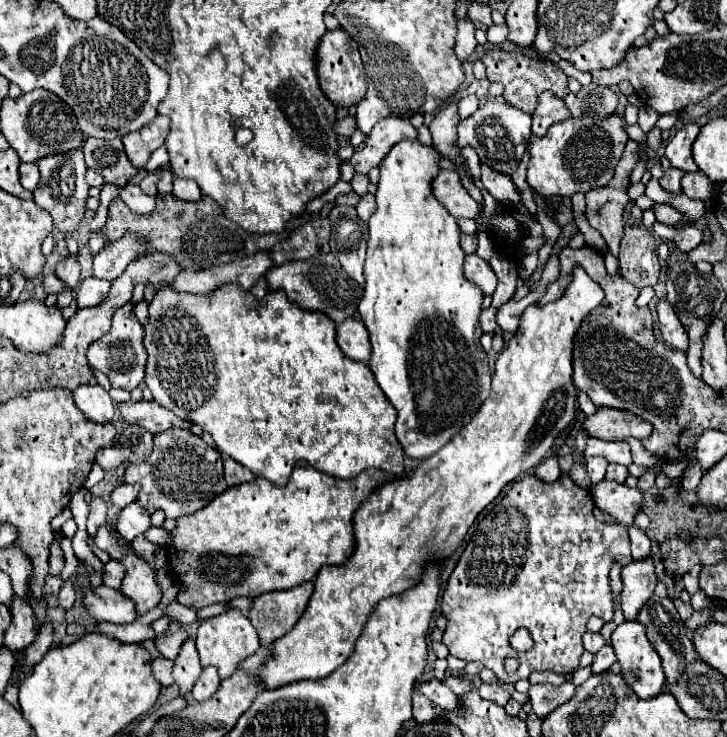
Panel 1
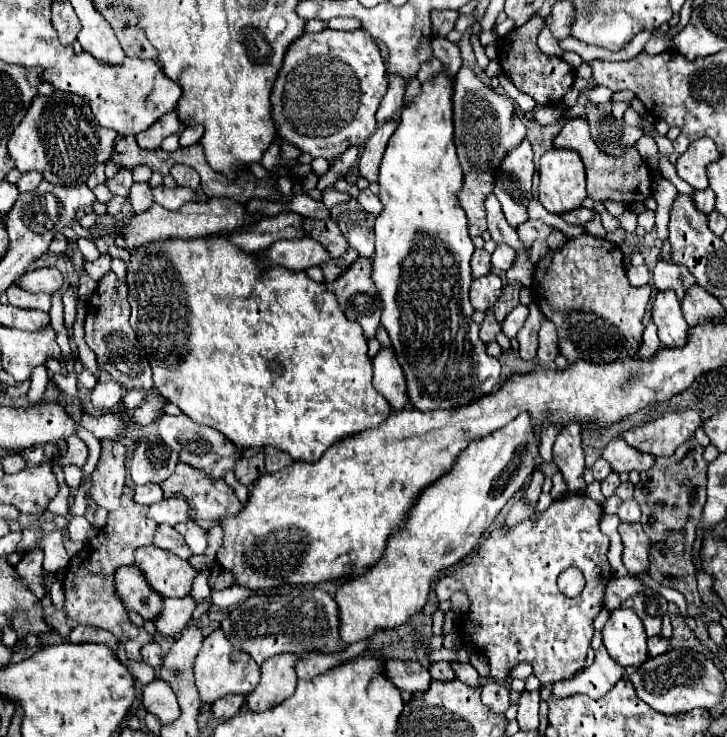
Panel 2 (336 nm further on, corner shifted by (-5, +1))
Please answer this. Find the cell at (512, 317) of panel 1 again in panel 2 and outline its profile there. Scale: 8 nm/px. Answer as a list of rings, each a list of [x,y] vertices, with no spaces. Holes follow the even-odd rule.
[[[530,305],[530,317],[524,323],[524,327],[518,333],[518,343],[520,343],[520,357],[530,361],[536,357],[536,349],[538,349],[538,329],[542,323],[544,315],[538,309],[538,305]]]

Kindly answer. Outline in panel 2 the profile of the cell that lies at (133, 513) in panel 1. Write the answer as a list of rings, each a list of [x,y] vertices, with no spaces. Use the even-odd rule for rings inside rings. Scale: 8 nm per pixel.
[[[170,497],[170,499],[158,501],[158,503],[150,505],[148,517],[154,519],[156,523],[168,523],[168,525],[186,523],[188,521],[186,501],[182,497]]]

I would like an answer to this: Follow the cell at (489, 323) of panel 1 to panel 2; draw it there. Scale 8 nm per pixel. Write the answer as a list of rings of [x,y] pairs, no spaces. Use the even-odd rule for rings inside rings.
[[[518,305],[506,319],[504,319],[504,325],[502,325],[502,333],[506,335],[506,337],[516,337],[518,335],[518,331],[522,329],[522,325],[524,325],[524,321],[526,321],[526,317],[528,317],[528,307],[526,305]]]

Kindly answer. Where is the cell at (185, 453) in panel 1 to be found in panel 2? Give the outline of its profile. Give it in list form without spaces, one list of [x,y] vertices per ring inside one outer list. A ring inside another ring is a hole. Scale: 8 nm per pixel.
[[[178,463],[176,471],[162,485],[164,497],[184,497],[192,507],[194,519],[222,519],[232,517],[242,509],[242,503],[234,495],[232,487],[224,481],[210,479],[206,473]]]

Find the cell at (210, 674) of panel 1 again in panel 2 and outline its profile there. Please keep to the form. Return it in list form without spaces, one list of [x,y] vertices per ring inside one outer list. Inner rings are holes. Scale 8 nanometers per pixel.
[[[228,695],[228,697],[222,697],[220,701],[214,703],[212,713],[214,713],[216,719],[226,721],[226,719],[234,717],[234,715],[242,709],[244,701],[246,701],[246,697],[242,697],[242,695]]]

